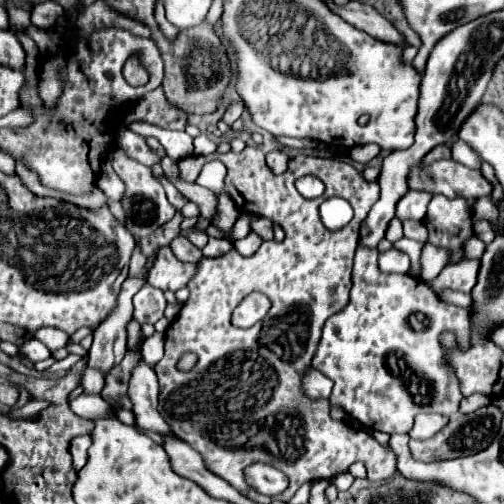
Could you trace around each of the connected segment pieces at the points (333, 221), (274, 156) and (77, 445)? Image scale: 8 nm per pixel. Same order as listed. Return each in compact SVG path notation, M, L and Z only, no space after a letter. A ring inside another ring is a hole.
M327 198L321 204L321 220L329 230L343 228L351 218L353 218L353 210L343 198Z
M283 152L267 154L267 164L273 170L273 174L283 174L287 170L287 162L289 162L289 158Z
M89 434L77 436L71 440L71 454L73 454L73 466L75 470L81 470L87 462L87 448L91 446Z

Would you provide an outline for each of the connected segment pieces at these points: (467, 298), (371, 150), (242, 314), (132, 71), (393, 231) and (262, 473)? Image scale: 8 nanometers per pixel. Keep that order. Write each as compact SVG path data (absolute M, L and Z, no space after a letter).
M445 289L441 292L440 297L455 306L463 306L467 312L473 310L473 298L471 298L471 294Z
M365 144L353 148L353 150L349 152L349 156L351 156L351 160L355 160L355 162L359 162L359 164L369 164L379 152L381 152L379 146L375 146L375 144Z
M249 294L249 298L243 298L243 302L235 308L233 312L233 324L237 328L251 328L257 320L263 318L263 314L267 314L267 310L271 308L271 302L265 294Z
M133 55L123 68L123 76L130 85L145 85L148 81L148 73L140 59Z
M395 216L391 222L389 222L389 226L387 226L387 232L385 232L385 238L389 240L389 242L397 242L399 238L403 238L403 228L401 228L401 220Z
M253 464L245 470L245 476L257 492L267 494L267 496L275 496L277 492L283 492L289 482L281 470L269 464Z

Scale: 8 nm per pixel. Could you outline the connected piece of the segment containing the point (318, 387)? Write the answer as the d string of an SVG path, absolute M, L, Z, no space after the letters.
M311 368L303 378L303 388L309 398L329 398L333 382L327 376L323 376L319 370Z

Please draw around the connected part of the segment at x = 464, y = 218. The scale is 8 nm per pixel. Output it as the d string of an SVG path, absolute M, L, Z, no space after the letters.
M433 196L427 206L425 224L429 228L429 242L449 248L453 252L451 262L459 262L463 242L473 236L471 210L467 202L463 198L449 200L443 196Z

